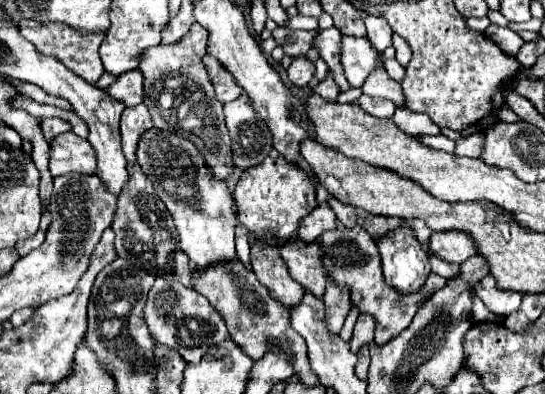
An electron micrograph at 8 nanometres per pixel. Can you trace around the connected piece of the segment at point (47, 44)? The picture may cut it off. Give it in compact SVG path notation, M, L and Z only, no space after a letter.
M22 20L18 24L18 30L20 30L20 34L24 34L28 38L28 42L32 42L36 46L36 50L40 50L40 54L52 54L54 58L60 58L60 62L64 62L64 66L68 66L74 74L78 74L86 82L96 84L96 80L104 74L102 62L98 62L98 48L102 44L104 34L82 34L64 24L38 26L38 22L34 22L34 20Z

